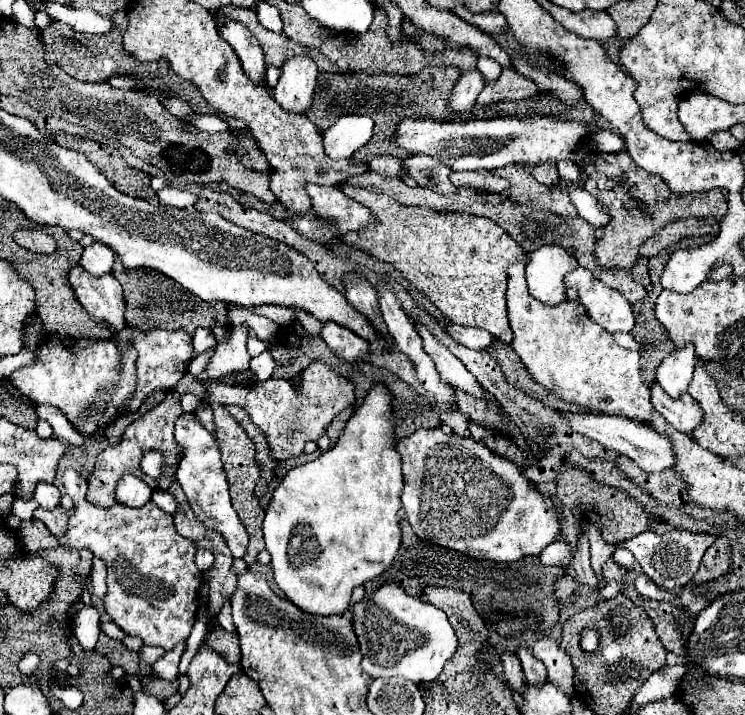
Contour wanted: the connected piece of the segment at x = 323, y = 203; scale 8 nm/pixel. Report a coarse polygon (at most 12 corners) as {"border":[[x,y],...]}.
{"border":[[308,185],[316,215],[344,233],[374,221],[338,187]]}

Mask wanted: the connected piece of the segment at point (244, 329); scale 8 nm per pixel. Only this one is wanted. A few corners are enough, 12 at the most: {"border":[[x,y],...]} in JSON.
{"border":[[246,323],[216,341],[200,381],[248,369]]}

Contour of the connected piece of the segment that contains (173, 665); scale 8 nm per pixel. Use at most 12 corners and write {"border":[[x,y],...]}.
{"border":[[186,641],[170,649],[154,663],[154,673],[162,679],[178,679]]}

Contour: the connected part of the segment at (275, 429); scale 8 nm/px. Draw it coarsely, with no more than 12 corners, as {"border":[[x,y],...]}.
{"border":[[314,361],[300,391],[258,383],[238,403],[266,433],[270,455],[300,455],[352,405],[352,381]]}

